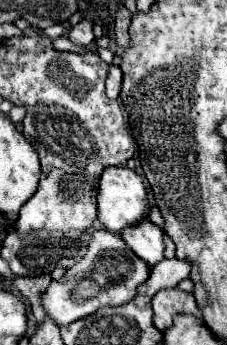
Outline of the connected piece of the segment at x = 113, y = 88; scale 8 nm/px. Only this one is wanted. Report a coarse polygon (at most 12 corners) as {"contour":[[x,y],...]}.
{"contour":[[112,65],[106,79],[106,95],[118,99],[122,69]]}

